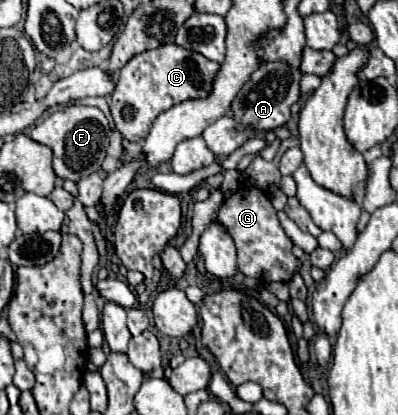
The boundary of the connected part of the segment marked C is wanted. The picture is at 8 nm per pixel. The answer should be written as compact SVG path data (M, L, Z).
M162 44L156 50L136 54L120 70L118 84L112 94L110 110L116 128L122 132L126 140L142 142L148 136L152 122L158 118L158 114L184 100L206 98L212 92L212 84L218 70L220 70L218 62L212 62L202 54L186 50L178 44Z

